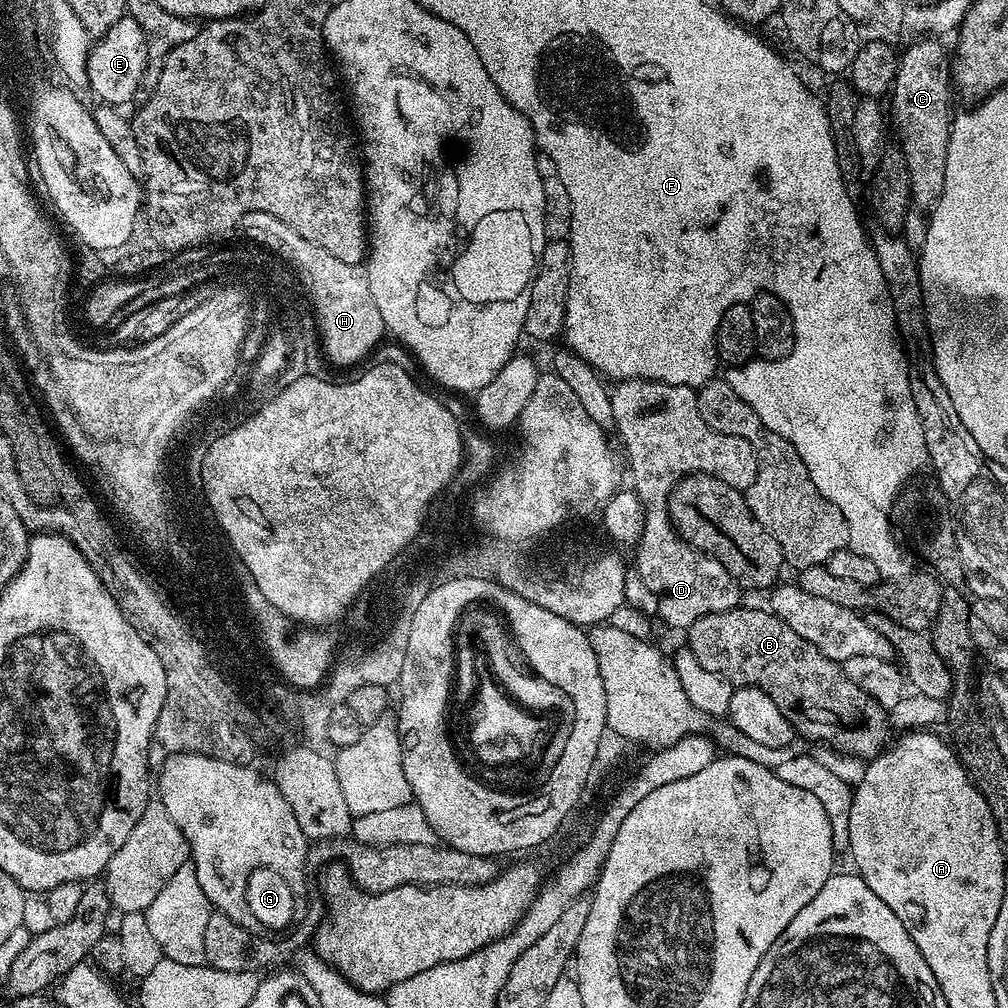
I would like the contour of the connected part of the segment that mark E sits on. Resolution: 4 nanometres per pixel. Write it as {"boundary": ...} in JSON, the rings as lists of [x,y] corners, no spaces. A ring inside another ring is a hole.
{"boundary":[[[126,14],[91,45],[87,60],[88,88],[97,96],[97,101],[124,106],[140,89],[142,74],[148,65],[148,37],[145,36],[140,23],[133,16]]]}

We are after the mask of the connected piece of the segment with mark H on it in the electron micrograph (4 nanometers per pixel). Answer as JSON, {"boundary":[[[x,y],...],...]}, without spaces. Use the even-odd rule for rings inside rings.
{"boundary":[[[254,210],[243,216],[239,224],[247,237],[252,236],[271,245],[271,248],[283,253],[299,269],[300,276],[303,276],[308,289],[311,289],[312,298],[316,300],[317,311],[320,311],[320,322],[324,330],[320,335],[320,342],[323,353],[332,364],[358,363],[386,336],[382,314],[378,314],[378,306],[374,306],[363,267],[342,262],[342,258],[334,258],[334,254],[326,254],[322,246],[306,242],[302,234],[294,234],[294,230],[290,230],[286,222],[274,218],[274,214],[262,214],[262,210]]]}

